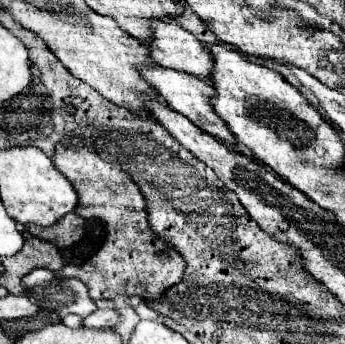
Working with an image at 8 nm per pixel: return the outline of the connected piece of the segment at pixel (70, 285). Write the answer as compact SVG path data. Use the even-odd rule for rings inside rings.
M37 268L25 276L23 284L27 286L27 296L43 310L59 312L61 316L77 314L83 318L95 310L87 288L77 278L59 280L51 270Z

